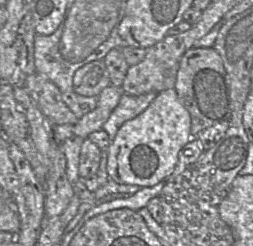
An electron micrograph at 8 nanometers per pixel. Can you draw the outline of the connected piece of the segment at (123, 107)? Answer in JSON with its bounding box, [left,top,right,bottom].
[102,92,158,142]

